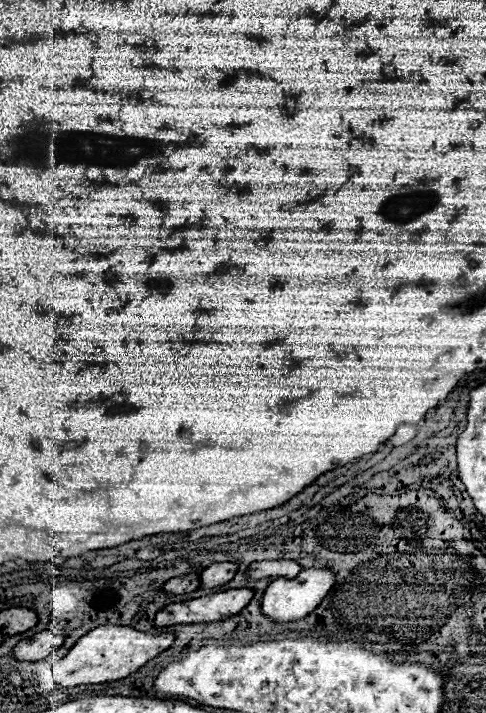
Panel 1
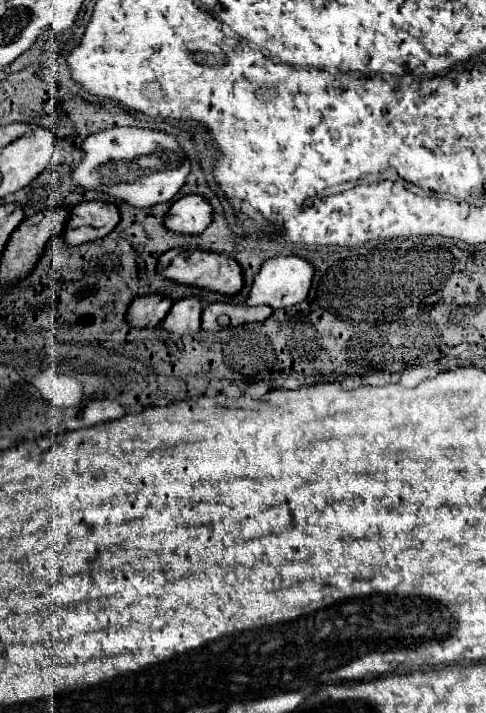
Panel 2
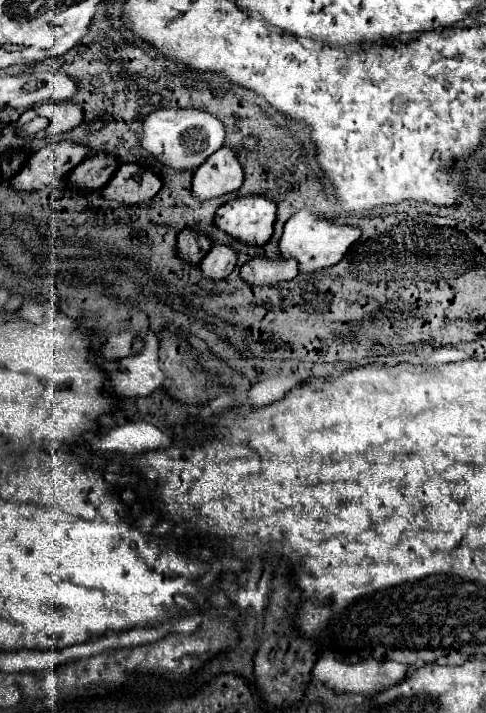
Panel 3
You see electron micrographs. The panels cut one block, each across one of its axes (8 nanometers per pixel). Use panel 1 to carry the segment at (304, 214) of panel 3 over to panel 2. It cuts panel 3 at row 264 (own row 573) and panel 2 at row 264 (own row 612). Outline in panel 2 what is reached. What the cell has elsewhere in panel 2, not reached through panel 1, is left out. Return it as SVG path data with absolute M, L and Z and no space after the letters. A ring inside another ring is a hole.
M280 256L280 258L272 258L268 262L262 264L260 272L254 276L252 288L248 292L248 306L258 306L258 304L266 304L272 310L278 308L288 308L294 304L300 304L300 300L304 300L308 296L310 284L312 284L312 274L314 268L310 262L298 258L298 256Z

